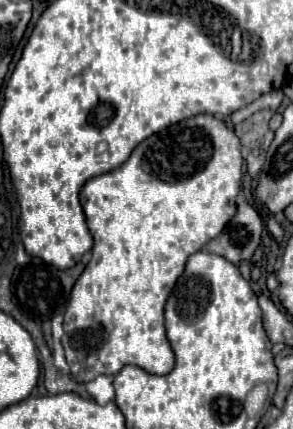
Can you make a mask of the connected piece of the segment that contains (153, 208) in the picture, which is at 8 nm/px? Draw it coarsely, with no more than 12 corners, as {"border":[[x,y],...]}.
{"border":[[213,115],[85,183],[61,339],[79,383],[167,375],[165,303],[237,213]]}

